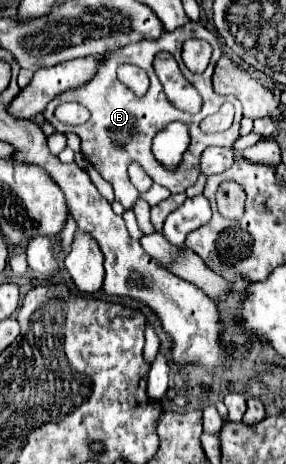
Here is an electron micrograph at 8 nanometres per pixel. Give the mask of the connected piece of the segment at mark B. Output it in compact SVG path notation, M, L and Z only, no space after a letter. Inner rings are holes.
M188 22L184 24L182 28L176 28L174 32L164 32L160 40L142 40L142 42L136 42L136 44L128 44L120 50L114 50L110 54L106 54L102 60L100 60L100 66L94 74L92 80L88 80L86 84L82 84L80 88L74 88L74 90L68 90L68 92L62 92L60 96L56 96L44 110L44 118L46 122L50 122L58 132L76 132L80 138L82 138L82 154L84 158L102 174L102 178L106 182L112 184L114 192L116 192L116 200L122 202L124 208L132 208L134 202L138 200L138 190L132 186L130 178L128 178L128 162L130 160L136 160L140 162L140 166L146 170L146 174L158 182L160 186L168 188L172 194L178 194L178 192L184 192L186 188L194 186L198 176L200 176L200 156L202 152L208 148L208 146L228 146L232 148L234 142L240 138L240 118L242 118L242 108L240 108L240 102L234 98L234 96L220 96L214 92L212 88L212 70L216 66L220 58L220 42L218 38L202 24L202 22ZM188 38L202 38L206 42L212 44L212 60L208 64L208 68L202 72L202 74L194 74L186 68L186 64L182 62L180 58L180 50L182 50L182 42L188 40ZM158 52L170 52L184 77L198 90L204 104L202 104L202 110L198 114L186 114L186 112L180 112L178 108L174 108L168 98L164 96L162 88L160 88L160 80L156 78L154 74L154 68L152 68L152 60ZM122 62L134 62L134 64L140 64L140 68L144 68L150 76L150 88L144 96L134 96L134 92L130 88L126 88L120 80L116 80L116 68L118 64ZM62 102L80 102L84 104L88 110L90 110L90 120L82 126L56 126L56 118L54 118L54 108L56 104L62 104ZM224 102L232 102L236 106L236 122L222 134L204 134L200 132L198 124L218 112L218 108L224 104ZM174 120L182 120L188 124L190 128L190 136L192 136L191 143L188 150L184 153L184 162L180 164L180 168L176 172L164 172L164 168L156 162L154 154L152 154L152 138L156 136L156 132L160 132L160 128L164 128L166 124L174 122Z

